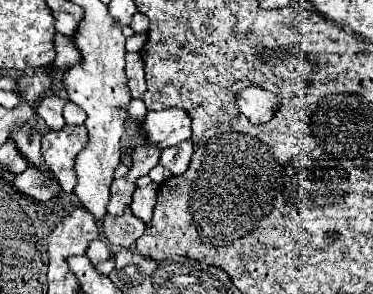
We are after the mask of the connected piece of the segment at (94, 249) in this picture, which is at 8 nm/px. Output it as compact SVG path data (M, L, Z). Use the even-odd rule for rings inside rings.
M94 240L94 242L90 244L90 248L86 250L86 256L92 260L92 264L94 264L94 266L96 266L98 262L106 260L110 254L112 254L112 252L110 252L110 248L108 248L102 240Z

